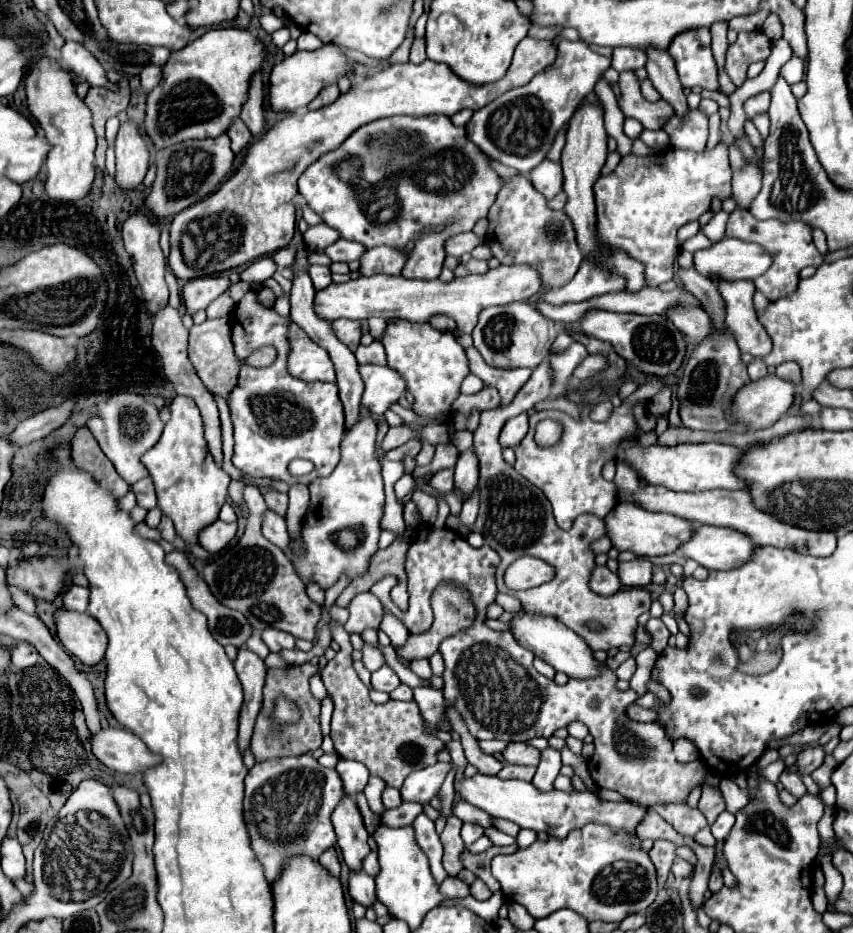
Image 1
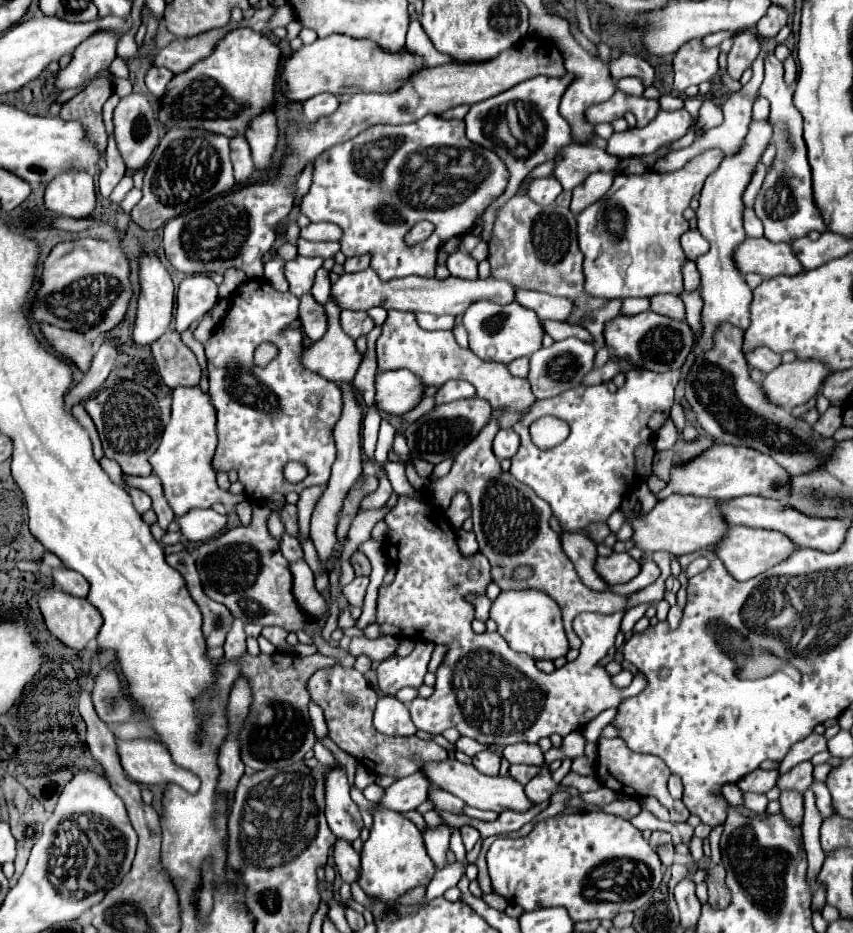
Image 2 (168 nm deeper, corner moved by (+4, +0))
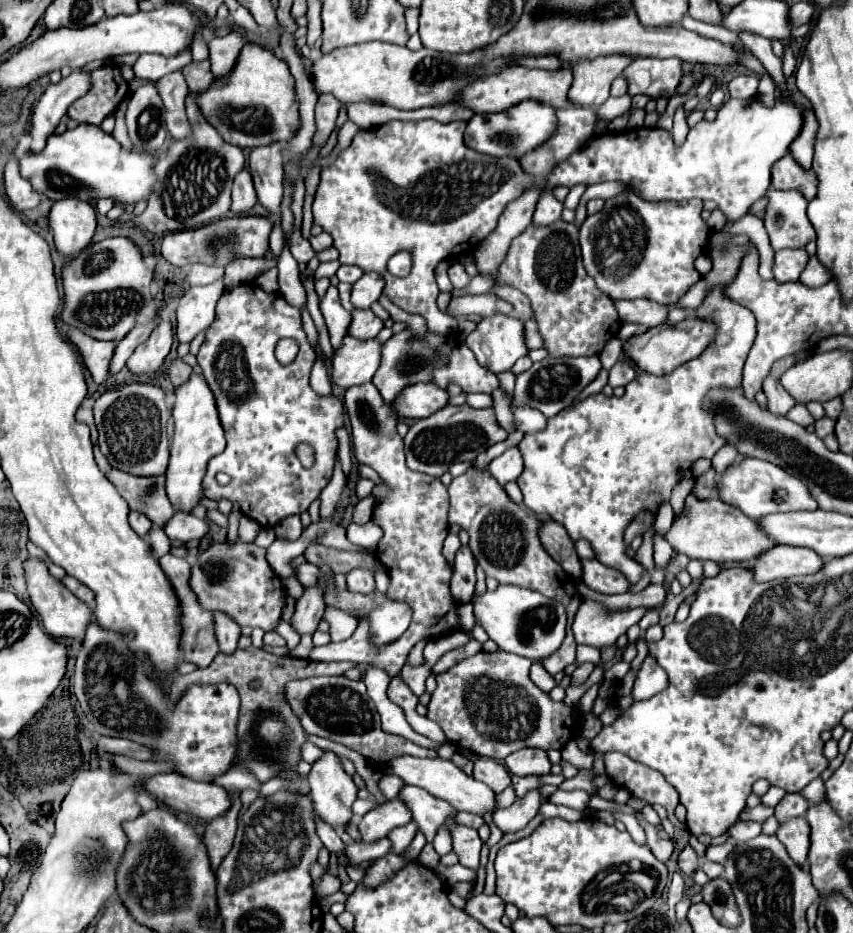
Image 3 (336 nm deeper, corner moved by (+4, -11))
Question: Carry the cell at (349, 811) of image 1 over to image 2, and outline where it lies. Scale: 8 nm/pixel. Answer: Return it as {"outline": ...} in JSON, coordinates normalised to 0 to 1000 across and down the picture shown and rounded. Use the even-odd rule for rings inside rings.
{"outline":[[[382,823],[380,827],[380,855],[382,855],[382,877],[387,890],[408,902],[415,902],[424,890],[422,866],[410,855],[410,840],[406,834],[406,825]]]}

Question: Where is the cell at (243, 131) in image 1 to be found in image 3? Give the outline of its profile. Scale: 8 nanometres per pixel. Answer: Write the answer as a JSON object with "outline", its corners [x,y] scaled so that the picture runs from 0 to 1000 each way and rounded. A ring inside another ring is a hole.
{"outline":[[[284,181],[277,192],[274,192],[274,200],[272,200],[272,228],[281,230],[288,228],[293,222],[298,222],[300,218],[300,205],[295,198],[295,190],[291,185],[291,181]]]}

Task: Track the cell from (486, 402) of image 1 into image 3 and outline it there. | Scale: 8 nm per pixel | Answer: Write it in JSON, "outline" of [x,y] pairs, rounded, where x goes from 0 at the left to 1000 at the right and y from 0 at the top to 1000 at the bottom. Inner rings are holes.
{"outline":[[[523,434],[516,441],[506,443],[504,447],[488,451],[478,460],[478,466],[474,468],[476,496],[485,505],[516,511],[518,507],[525,505],[528,498],[539,494],[556,494],[565,483],[570,483],[574,477],[584,473],[591,473],[593,468],[596,462],[584,456],[577,436],[553,438],[549,434],[539,434],[539,436]]]}

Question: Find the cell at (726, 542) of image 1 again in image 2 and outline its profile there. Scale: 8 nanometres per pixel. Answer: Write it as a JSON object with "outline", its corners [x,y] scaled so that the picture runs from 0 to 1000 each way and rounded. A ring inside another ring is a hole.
{"outline":[[[856,564],[849,579],[837,585],[837,592],[863,622],[879,622],[882,617],[889,617],[891,613],[898,613],[900,609],[921,600],[933,587],[936,585],[914,570],[886,568],[886,566],[875,566],[875,564]]]}

